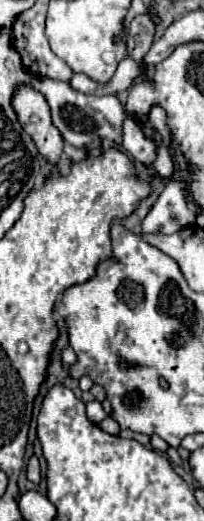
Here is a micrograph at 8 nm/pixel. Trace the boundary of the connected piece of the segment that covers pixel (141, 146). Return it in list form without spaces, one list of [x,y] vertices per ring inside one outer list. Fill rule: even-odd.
[[[132,116],[124,120],[122,152],[126,152],[128,156],[132,156],[136,162],[144,166],[152,166],[156,160],[156,142],[144,134],[140,122],[132,120]]]

